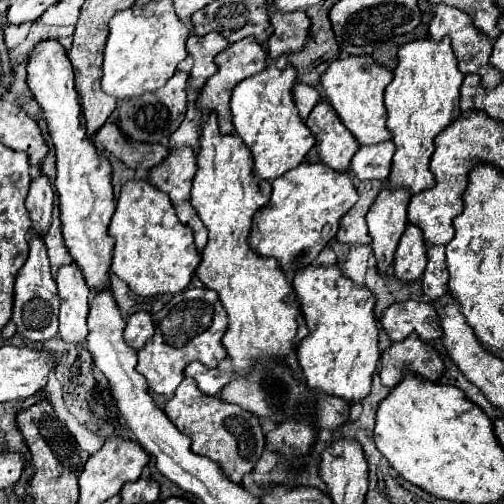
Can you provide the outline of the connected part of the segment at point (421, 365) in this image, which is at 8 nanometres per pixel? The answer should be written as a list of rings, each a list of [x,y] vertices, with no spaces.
[[[410,335],[402,343],[392,343],[392,347],[382,353],[382,385],[394,389],[402,381],[406,365],[410,365],[410,373],[428,381],[438,381],[444,375],[444,361],[440,353],[432,345]]]

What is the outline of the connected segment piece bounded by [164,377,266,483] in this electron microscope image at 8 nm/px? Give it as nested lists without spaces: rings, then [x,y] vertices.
[[[190,377],[180,383],[174,397],[166,403],[164,411],[168,419],[178,427],[178,431],[186,433],[192,439],[192,451],[220,463],[220,467],[234,483],[242,483],[242,477],[254,471],[266,447],[260,421],[254,413],[226,401],[222,403],[218,397],[204,395],[196,387],[196,381]]]

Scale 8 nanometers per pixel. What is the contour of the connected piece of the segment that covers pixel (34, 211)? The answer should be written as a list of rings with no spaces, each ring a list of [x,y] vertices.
[[[40,175],[36,181],[32,181],[26,197],[26,209],[32,219],[32,231],[44,237],[52,225],[54,209],[54,191],[46,175]]]

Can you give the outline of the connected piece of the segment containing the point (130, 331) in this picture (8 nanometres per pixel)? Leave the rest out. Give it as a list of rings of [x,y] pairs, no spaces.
[[[140,311],[140,313],[134,313],[128,317],[126,329],[124,329],[124,341],[134,351],[140,351],[144,347],[144,343],[152,337],[152,333],[154,333],[152,317],[148,313]]]

